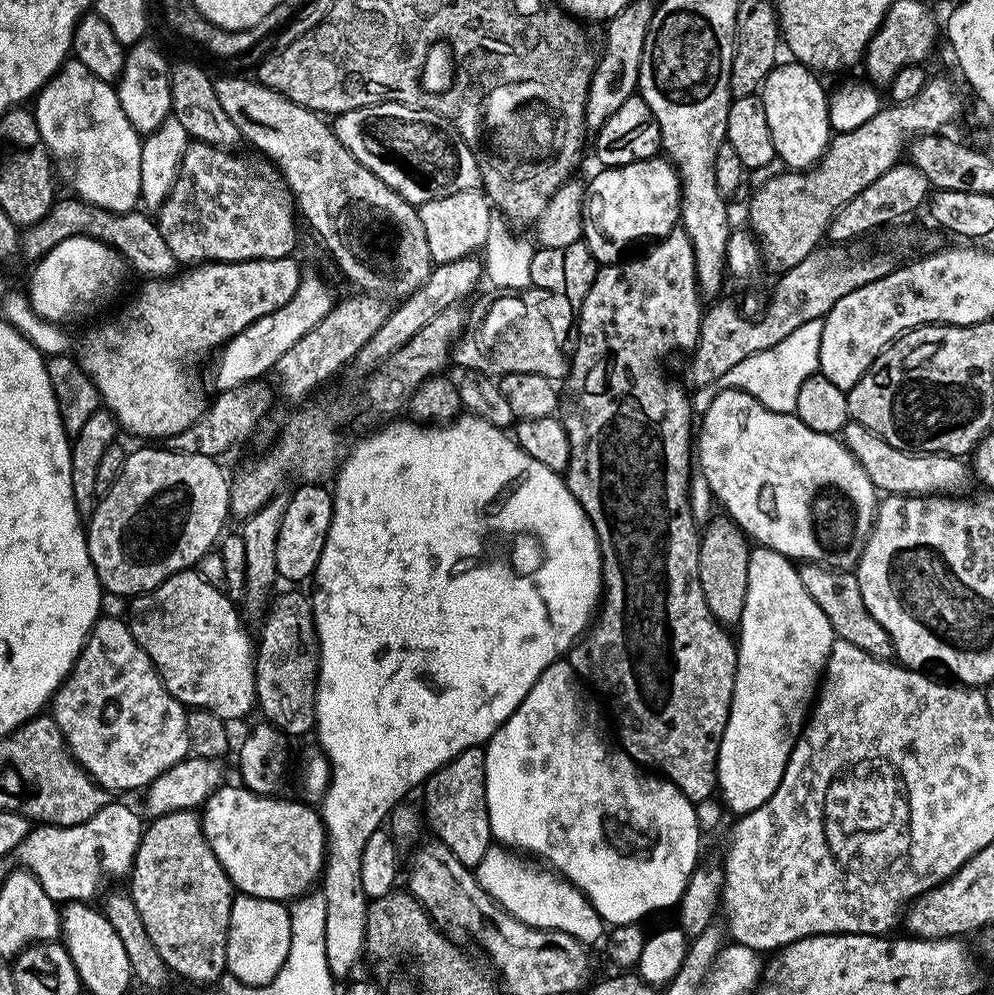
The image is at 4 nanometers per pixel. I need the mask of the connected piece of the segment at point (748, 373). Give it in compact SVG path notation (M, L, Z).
M821 320L806 322L769 350L750 355L736 364L713 384L697 387L691 397L693 411L702 416L710 408L715 393L723 389L736 388L758 398L768 409L778 413L793 413L797 406L798 390L801 389L802 382L819 371L823 329L824 323Z

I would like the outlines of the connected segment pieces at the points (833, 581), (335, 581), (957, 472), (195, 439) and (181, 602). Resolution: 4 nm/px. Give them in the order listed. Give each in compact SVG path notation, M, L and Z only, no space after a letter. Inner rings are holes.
M807 562L801 563L798 571L802 578L802 586L806 586L810 598L814 598L814 602L818 602L822 614L826 614L826 618L830 618L830 626L839 639L850 642L850 646L858 646L858 650L866 650L866 654L879 660L893 659L890 634L886 634L886 630L882 630L878 618L874 618L874 614L870 614L870 610L866 610L866 602L862 602L862 586L858 586L855 571L825 568L823 564Z
M461 414L455 420L449 420L447 424L422 424L411 418L396 418L383 426L377 427L375 430L369 431L367 434L361 435L357 440L360 441L353 448L351 445L347 449L346 455L341 459L340 467L334 477L336 488L333 487L331 489L332 521L330 522L330 530L326 538L326 546L322 550L322 558L318 562L314 573L316 593L311 593L310 596L312 613L316 623L316 637L320 643L320 674L316 677L316 727L314 736L320 739L320 744L318 744L319 751L327 756L328 763L332 765L332 777L328 783L328 792L324 795L318 811L323 819L324 831L326 833L326 855L322 873L322 891L326 898L326 958L333 977L336 978L346 975L359 962L360 955L363 957L366 952L364 939L368 933L368 905L370 898L366 894L366 890L362 890L362 850L366 846L366 841L370 839L370 834L381 831L383 824L380 823L383 820L385 823L389 819L392 809L407 797L404 795L411 788L419 789L433 772L437 772L442 765L450 763L458 754L462 754L462 750L487 745L492 735L508 721L510 714L514 714L514 710L526 698L530 686L534 686L534 682L538 682L542 670L546 670L546 666L550 666L555 660L561 659L568 649L581 636L585 635L586 629L591 625L598 611L598 605L601 603L602 585L604 583L602 562L600 560L600 543L596 541L596 531L592 523L589 522L588 515L584 513L582 506L574 498L574 494L570 494L565 477L554 470L546 470L546 466L542 466L542 462L530 458L530 454L526 454L526 450L519 448L515 439L505 429L494 426L490 422L486 422L482 418L471 414Z
M849 419L842 439L850 454L854 454L854 458L866 470L872 485L881 493L893 496L938 496L969 491L970 468L963 459L942 456L939 452L903 452L854 419Z
M263 379L249 380L248 383L225 392L217 391L216 397L213 400L211 397L210 403L205 407L200 420L186 426L186 430L169 436L166 441L167 447L174 452L220 458L223 452L230 451L239 440L246 439L255 430L256 423L271 406L273 389L268 389L264 383Z
M189 570L175 572L154 590L131 597L129 604L132 605L126 615L128 629L134 634L134 642L146 650L169 694L189 709L205 708L226 722L240 720L251 708L253 711L257 707L254 640L248 637L244 629L245 621L237 605L235 608L231 603L235 604L224 592L214 590L214 586L210 586L210 582L206 582L206 578L202 578L199 572Z

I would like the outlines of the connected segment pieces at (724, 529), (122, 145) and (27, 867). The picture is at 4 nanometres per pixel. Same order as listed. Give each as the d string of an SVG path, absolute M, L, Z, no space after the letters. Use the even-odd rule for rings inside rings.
M712 518L703 525L698 554L698 574L709 616L725 626L736 626L739 625L742 610L746 606L750 540L732 519L723 519Z
M75 58L65 60L60 71L40 89L35 97L34 115L38 122L40 139L49 153L58 161L58 176L73 188L75 195L87 204L111 212L131 212L141 203L142 136L130 124L119 105L116 89L109 81L94 78L82 62Z
M110 802L86 822L78 826L59 828L53 824L33 827L16 847L14 859L23 871L32 873L34 878L57 902L81 900L92 902L99 894L104 880L113 876L120 880L129 875L136 851L140 845L142 823L140 816L124 804Z

